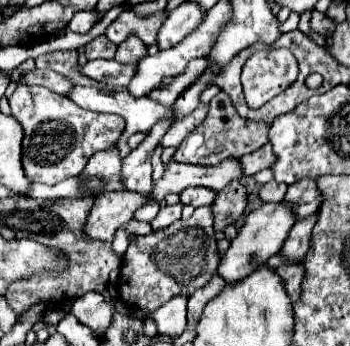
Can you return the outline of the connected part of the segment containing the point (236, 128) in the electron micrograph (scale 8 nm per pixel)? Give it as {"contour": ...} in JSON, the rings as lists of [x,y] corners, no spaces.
{"contour":[[[219,93],[211,99],[211,107],[209,107],[205,121],[181,141],[173,159],[179,163],[191,163],[191,165],[217,165],[227,157],[243,157],[243,155],[257,151],[269,141],[267,133],[269,133],[269,125],[239,117],[229,95]]]}

